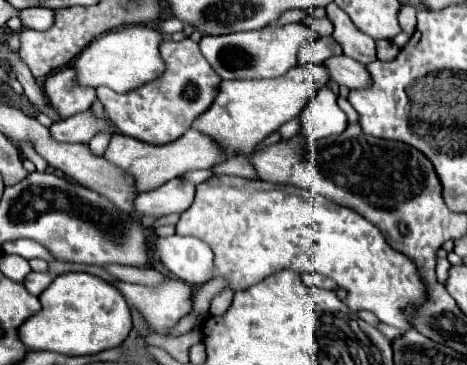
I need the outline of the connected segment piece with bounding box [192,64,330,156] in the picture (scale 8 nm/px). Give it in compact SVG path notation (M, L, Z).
M298 64L284 76L268 80L224 80L214 104L194 120L192 128L208 134L236 156L250 154L260 140L276 132L284 122L298 118L306 100L318 88L324 88L328 80L330 72L326 64Z

